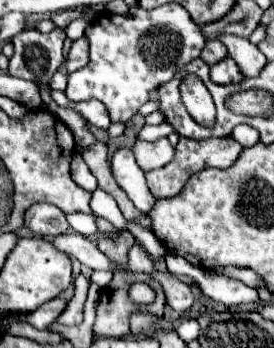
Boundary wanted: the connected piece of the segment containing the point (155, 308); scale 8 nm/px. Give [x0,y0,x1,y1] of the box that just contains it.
[147,280,165,316]

